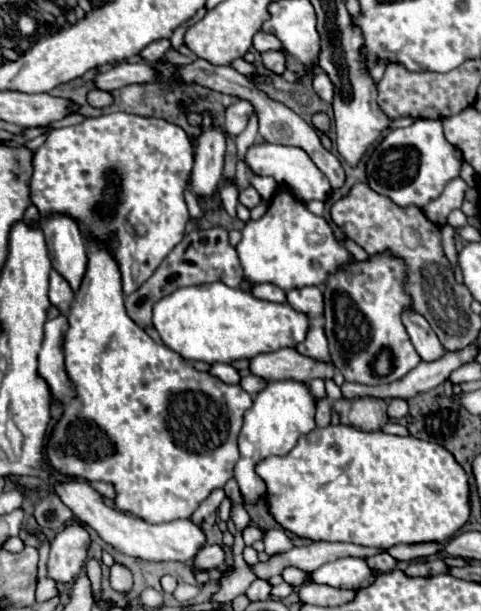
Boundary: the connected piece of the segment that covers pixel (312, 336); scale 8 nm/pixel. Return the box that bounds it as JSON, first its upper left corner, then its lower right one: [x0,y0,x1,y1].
[296,326,330,364]

